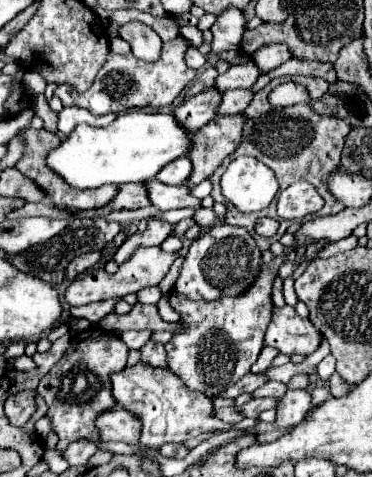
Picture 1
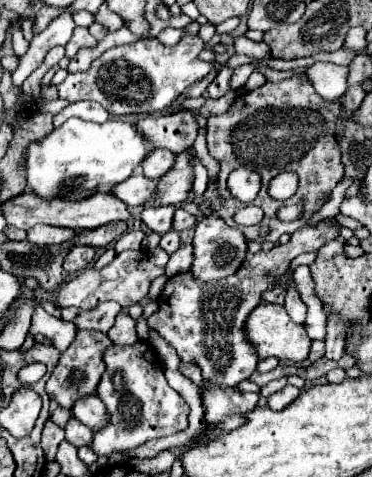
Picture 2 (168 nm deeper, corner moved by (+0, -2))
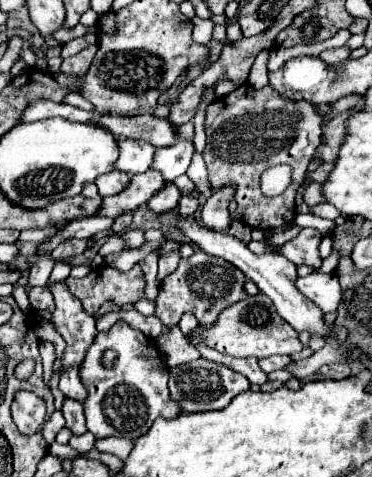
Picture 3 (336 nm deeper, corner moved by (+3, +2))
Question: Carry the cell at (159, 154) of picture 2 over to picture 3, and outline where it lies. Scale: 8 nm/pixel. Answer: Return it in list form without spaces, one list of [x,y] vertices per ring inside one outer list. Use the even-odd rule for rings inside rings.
[[[119,139],[119,157],[115,161],[115,167],[125,173],[145,173],[153,161],[155,147],[147,145],[143,141],[131,141],[131,139]]]

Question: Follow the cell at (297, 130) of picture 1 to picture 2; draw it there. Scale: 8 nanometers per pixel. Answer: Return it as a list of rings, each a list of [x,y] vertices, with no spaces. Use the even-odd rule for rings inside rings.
[[[304,73],[278,83],[266,83],[254,91],[242,91],[226,113],[208,119],[208,151],[220,163],[218,195],[222,197],[222,205],[220,209],[216,209],[216,213],[228,225],[238,227],[248,241],[256,241],[256,227],[246,229],[232,219],[234,213],[242,207],[242,203],[236,203],[228,195],[226,179],[230,171],[238,167],[248,167],[258,171],[262,175],[264,185],[270,185],[270,181],[284,171],[296,173],[300,179],[296,193],[286,201],[278,201],[270,197],[268,187],[262,187],[256,205],[262,207],[264,211],[262,225],[270,227],[268,237],[264,237],[262,241],[274,241],[274,221],[278,221],[276,207],[292,205],[304,199],[306,201],[304,215],[300,221],[306,221],[306,217],[312,217],[316,211],[320,211],[320,207],[330,199],[332,189],[340,183],[344,175],[344,167],[340,161],[340,147],[334,135],[342,113],[344,113],[342,99],[334,99],[334,101],[322,99],[312,89],[312,83]]]

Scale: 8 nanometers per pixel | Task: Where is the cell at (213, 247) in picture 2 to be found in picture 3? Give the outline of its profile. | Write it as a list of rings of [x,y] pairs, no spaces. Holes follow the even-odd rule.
[[[225,185],[221,189],[217,189],[207,203],[201,209],[201,223],[205,227],[211,227],[213,231],[227,231],[231,217],[229,217],[229,201],[235,195],[235,187],[233,185]]]

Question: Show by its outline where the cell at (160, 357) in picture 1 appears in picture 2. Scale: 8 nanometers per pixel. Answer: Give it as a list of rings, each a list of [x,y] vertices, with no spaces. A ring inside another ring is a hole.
[[[180,363],[180,373],[184,375],[184,377],[188,377],[198,389],[202,389],[202,377],[200,377],[200,369],[196,367],[196,365],[184,365],[184,363]]]

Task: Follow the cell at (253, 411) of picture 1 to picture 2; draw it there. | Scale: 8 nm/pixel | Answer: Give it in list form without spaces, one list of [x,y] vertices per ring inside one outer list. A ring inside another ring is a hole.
[[[204,383],[204,409],[206,421],[218,425],[224,431],[234,431],[246,423],[246,413],[256,407],[256,393],[240,393],[238,389],[218,389],[210,383]]]

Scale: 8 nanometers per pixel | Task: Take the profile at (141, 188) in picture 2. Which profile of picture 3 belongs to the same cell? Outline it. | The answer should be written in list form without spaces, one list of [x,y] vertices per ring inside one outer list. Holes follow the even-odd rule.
[[[111,171],[111,173],[103,173],[103,177],[97,177],[95,179],[95,185],[99,189],[99,195],[101,197],[109,197],[109,195],[115,195],[119,191],[123,191],[129,183],[129,173],[123,173],[123,171]]]

